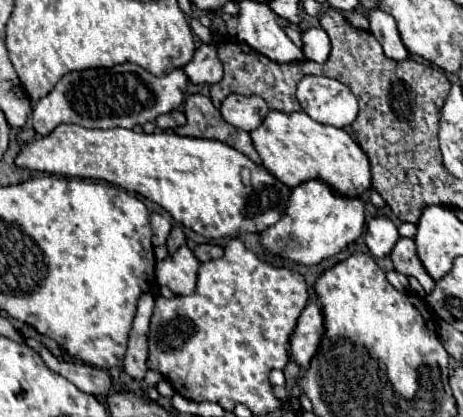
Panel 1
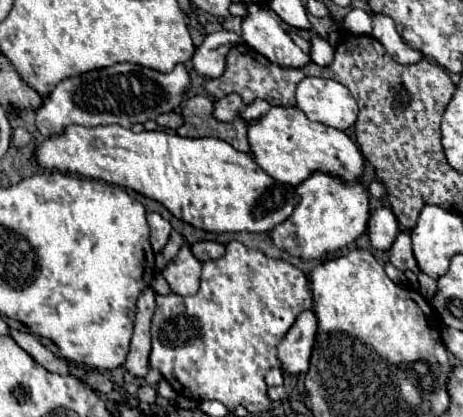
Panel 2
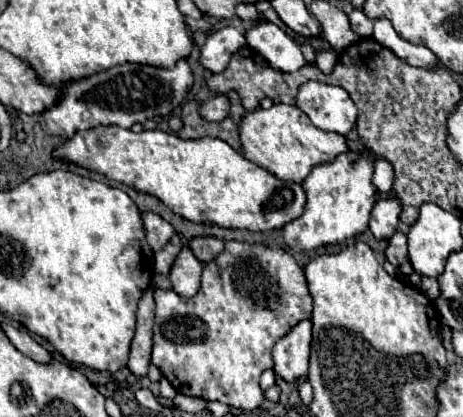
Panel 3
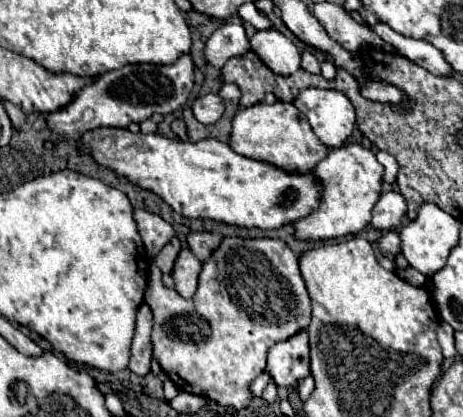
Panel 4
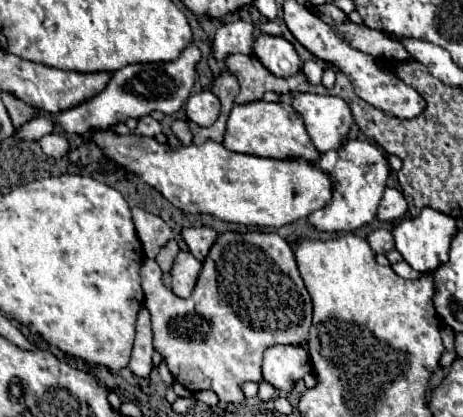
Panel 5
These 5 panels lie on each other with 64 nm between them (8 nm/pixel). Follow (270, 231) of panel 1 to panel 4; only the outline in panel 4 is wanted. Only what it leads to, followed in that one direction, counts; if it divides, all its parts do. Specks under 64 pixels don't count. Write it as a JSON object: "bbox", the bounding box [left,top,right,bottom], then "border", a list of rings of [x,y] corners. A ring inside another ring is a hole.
{"bbox":[294,144,382,242],"border":[[[348,144],[334,148],[322,162],[312,170],[314,180],[320,184],[320,204],[314,212],[294,222],[294,236],[302,242],[332,240],[350,234],[358,234],[372,220],[372,208],[380,198],[382,172],[372,150],[360,144]]]}

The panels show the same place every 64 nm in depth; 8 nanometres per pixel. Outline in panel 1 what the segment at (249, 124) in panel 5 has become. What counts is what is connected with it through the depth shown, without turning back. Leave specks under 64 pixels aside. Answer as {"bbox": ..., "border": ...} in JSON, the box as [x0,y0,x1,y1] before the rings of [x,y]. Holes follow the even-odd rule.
{"bbox":[250,110,372,198],"border":[[[272,110],[250,136],[264,168],[290,188],[306,180],[322,180],[338,196],[360,198],[372,186],[370,160],[352,136],[342,128],[314,122],[306,112],[284,114]]]}

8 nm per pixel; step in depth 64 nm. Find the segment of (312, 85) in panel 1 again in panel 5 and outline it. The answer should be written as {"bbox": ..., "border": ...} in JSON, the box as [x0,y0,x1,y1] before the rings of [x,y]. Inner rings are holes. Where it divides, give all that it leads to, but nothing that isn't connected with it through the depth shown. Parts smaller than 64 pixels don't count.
{"bbox":[292,92,354,154],"border":[[[310,92],[294,94],[292,106],[302,114],[306,130],[322,154],[340,148],[354,124],[350,106],[340,96],[320,96]]]}

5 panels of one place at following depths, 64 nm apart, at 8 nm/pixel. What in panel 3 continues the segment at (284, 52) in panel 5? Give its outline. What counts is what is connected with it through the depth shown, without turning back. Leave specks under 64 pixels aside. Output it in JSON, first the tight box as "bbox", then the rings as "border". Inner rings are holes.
{"bbox":[246,18,306,72],"border":[[[266,18],[246,30],[246,42],[280,72],[296,72],[306,64],[300,46]]]}

